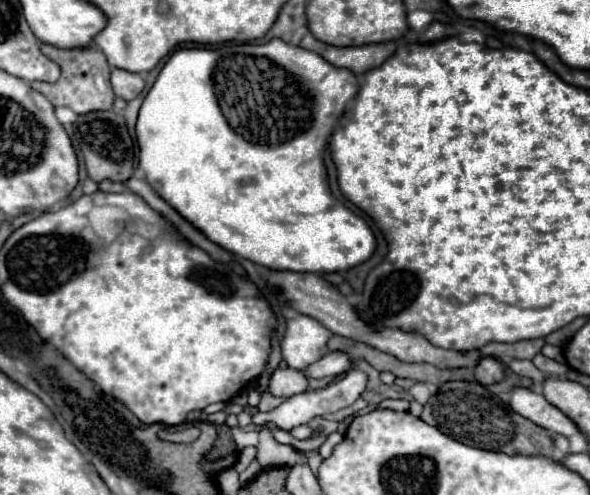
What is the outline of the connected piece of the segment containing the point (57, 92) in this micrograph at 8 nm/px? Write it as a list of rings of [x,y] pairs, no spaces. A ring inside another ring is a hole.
[[[43,44],[41,52],[61,66],[61,78],[53,84],[31,82],[31,88],[41,92],[55,108],[65,106],[77,114],[85,114],[85,112],[93,112],[93,110],[109,110],[113,106],[115,96],[113,96],[113,90],[109,84],[111,68],[109,68],[109,64],[99,48],[87,46],[87,48],[61,50],[61,48],[55,48],[51,44]]]

